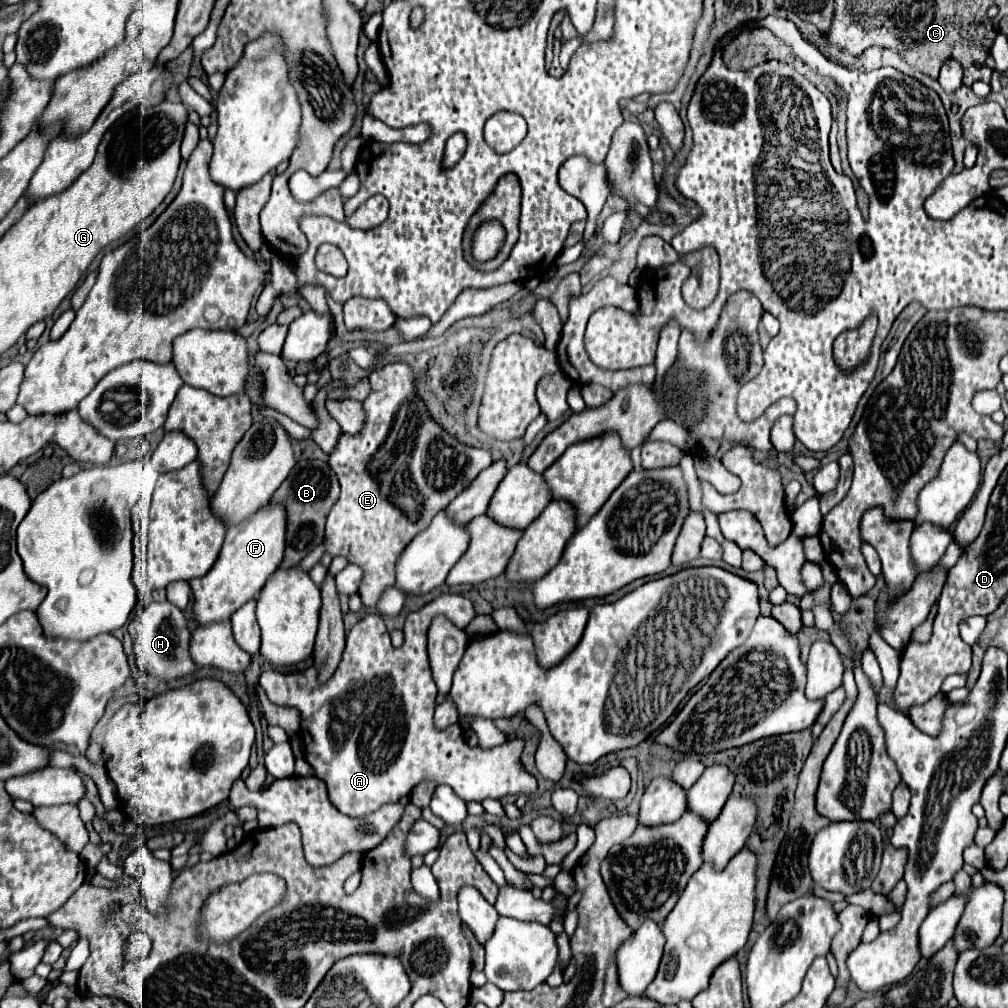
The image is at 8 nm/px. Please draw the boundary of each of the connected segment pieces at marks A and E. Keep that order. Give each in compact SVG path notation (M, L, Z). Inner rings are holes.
M440 595L438 599L434 599L432 603L428 603L426 607L422 607L420 611L416 613L410 613L408 615L408 621L404 625L404 645L402 647L392 647L392 641L390 641L390 635L384 627L384 621L380 615L376 613L370 613L370 615L364 615L364 619L360 619L352 631L348 633L346 637L346 649L344 649L344 655L342 655L342 661L336 669L336 673L326 681L326 683L320 683L316 679L316 669L310 667L306 671L296 671L296 673L278 673L278 671L264 671L262 677L260 677L260 687L266 691L268 699L274 703L274 705L286 705L286 707L296 707L300 713L302 713L302 737L304 737L304 747L306 747L306 761L314 767L314 775L320 777L322 781L326 781L328 785L328 795L330 795L330 801L336 805L338 811L350 815L350 817L362 817L362 815L368 815L368 813L374 813L376 809L380 809L384 803L396 803L400 801L400 797L404 795L410 795L410 791L422 783L422 781L434 781L436 785L450 785L454 789L454 793L464 799L464 801L484 801L484 799L502 799L506 795L520 795L520 793L534 793L538 789L538 783L534 779L532 773L528 773L520 761L520 753L522 753L522 747L524 747L524 740L515 738L512 741L506 741L494 749L480 749L480 747L470 747L464 739L464 731L460 725L450 725L448 729L444 731L438 731L434 729L434 723L432 723L432 713L434 713L434 699L436 699L436 685L434 685L434 679L432 679L432 672L430 671L430 665L428 665L428 653L426 653L426 631L432 623L432 619L436 615L446 615L458 628L465 630L470 621L476 615L472 603L462 597L462 595Z
M390 363L380 371L370 373L368 379L372 385L372 395L364 401L366 421L360 435L340 435L328 457L332 471L340 479L342 491L326 523L324 547L328 555L346 557L350 563L362 567L364 577L360 581L360 597L366 607L374 607L384 587L394 585L394 563L400 551L412 541L414 535L430 525L436 513L440 513L476 479L482 469L492 463L492 457L486 449L474 449L456 441L438 423L434 423L434 419L426 413L424 403L414 395L414 377L406 363Z

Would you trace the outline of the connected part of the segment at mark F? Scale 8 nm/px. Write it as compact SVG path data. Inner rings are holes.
M268 505L256 511L250 519L236 527L228 527L222 551L212 569L198 579L190 581L194 593L194 617L198 625L212 625L216 621L230 621L232 613L264 587L266 579L278 569L284 555L286 515L278 505Z

